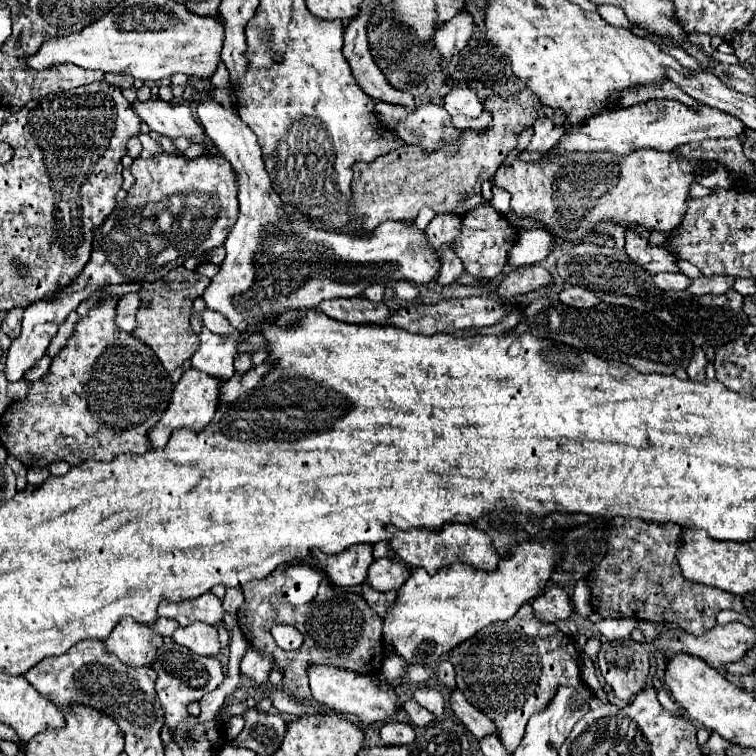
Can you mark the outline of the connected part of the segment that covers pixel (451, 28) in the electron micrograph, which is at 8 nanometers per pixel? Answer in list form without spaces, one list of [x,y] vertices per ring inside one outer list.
[[[467,10],[459,12],[455,18],[447,20],[445,24],[439,24],[433,40],[441,56],[451,58],[459,54],[459,50],[465,48],[471,38],[471,28],[473,28],[473,16]]]

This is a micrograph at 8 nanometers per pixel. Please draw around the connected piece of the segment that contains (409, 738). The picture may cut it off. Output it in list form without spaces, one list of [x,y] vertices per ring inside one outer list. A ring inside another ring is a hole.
[[[387,722],[381,726],[381,742],[385,746],[407,746],[415,740],[411,724],[405,722]]]

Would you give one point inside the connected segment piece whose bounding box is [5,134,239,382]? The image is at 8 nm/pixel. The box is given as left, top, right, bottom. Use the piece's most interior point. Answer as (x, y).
(178, 208)

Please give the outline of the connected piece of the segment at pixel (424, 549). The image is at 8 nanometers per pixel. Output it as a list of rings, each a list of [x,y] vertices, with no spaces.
[[[393,524],[387,526],[387,530],[393,534],[393,538],[389,540],[393,552],[411,568],[421,566],[425,568],[429,574],[437,572],[441,566],[449,566],[453,562],[465,562],[471,564],[475,568],[481,570],[493,570],[497,568],[499,556],[493,550],[491,538],[475,528],[473,524],[443,524],[439,530],[429,530],[429,528],[411,528],[411,530],[401,530],[401,538],[397,536],[397,528],[393,528]]]

